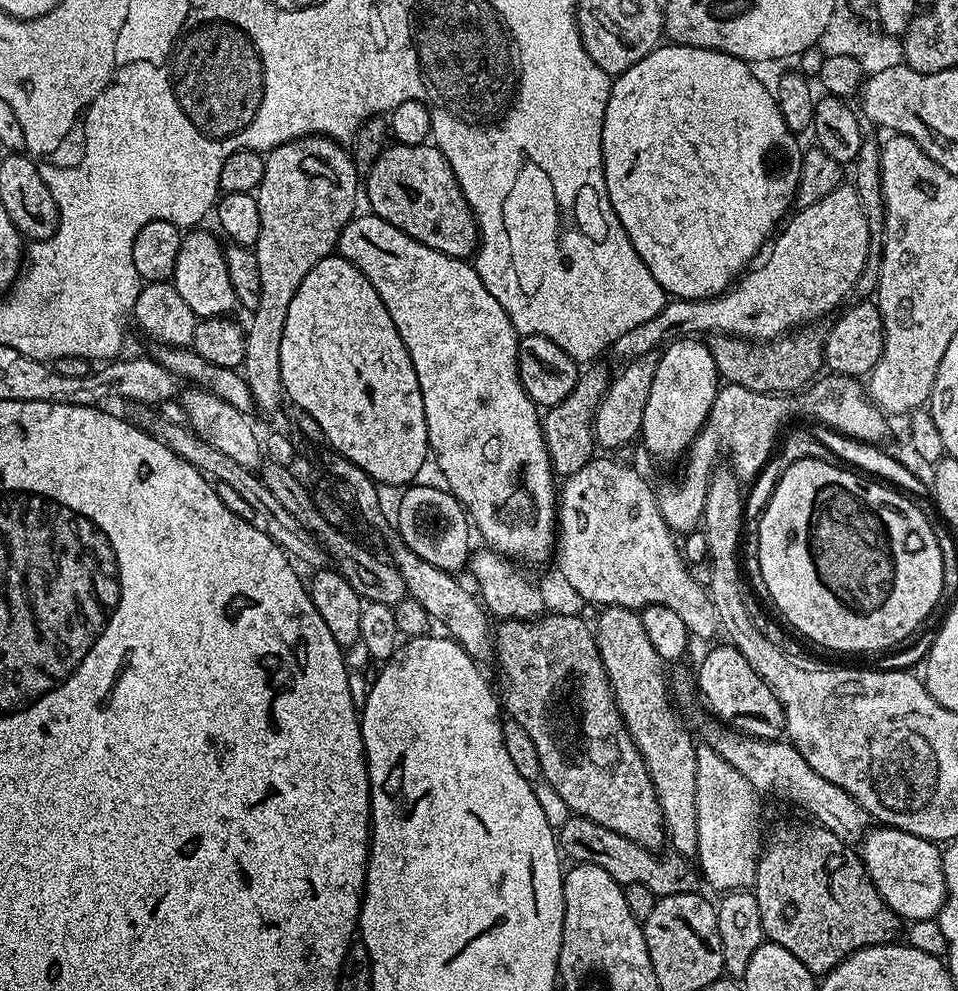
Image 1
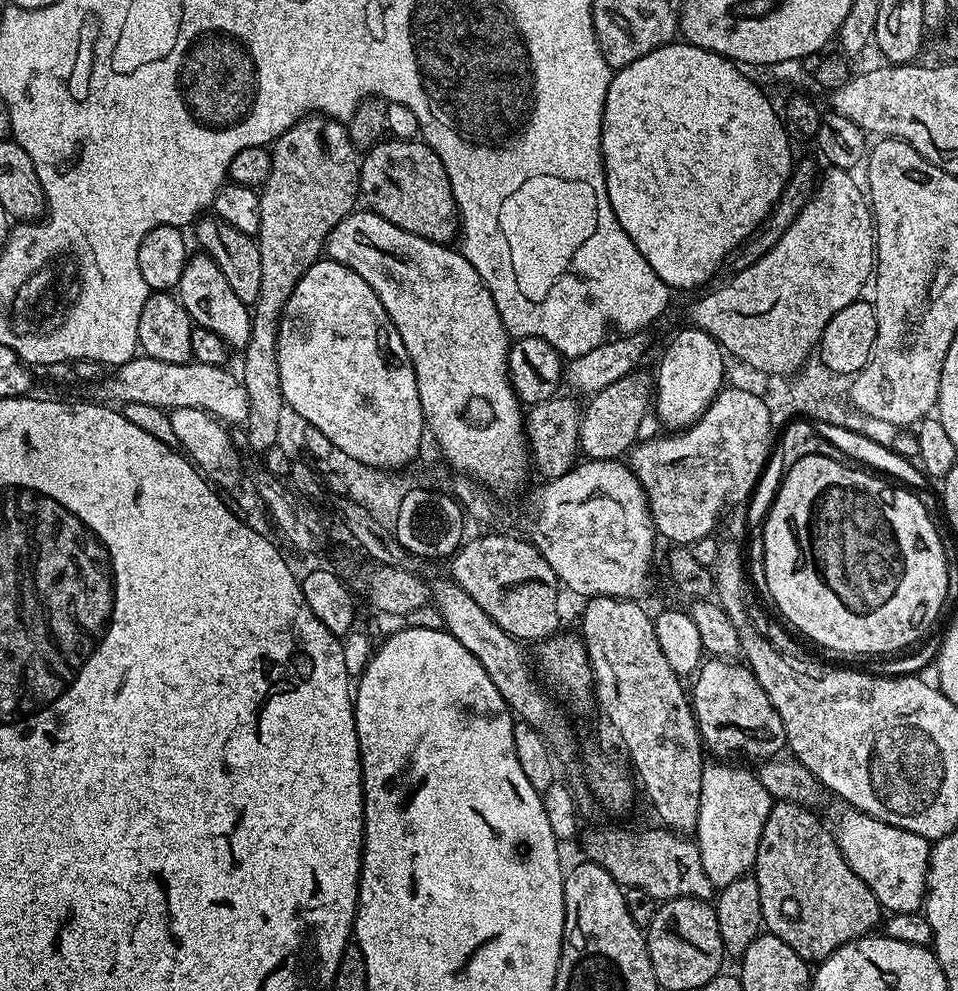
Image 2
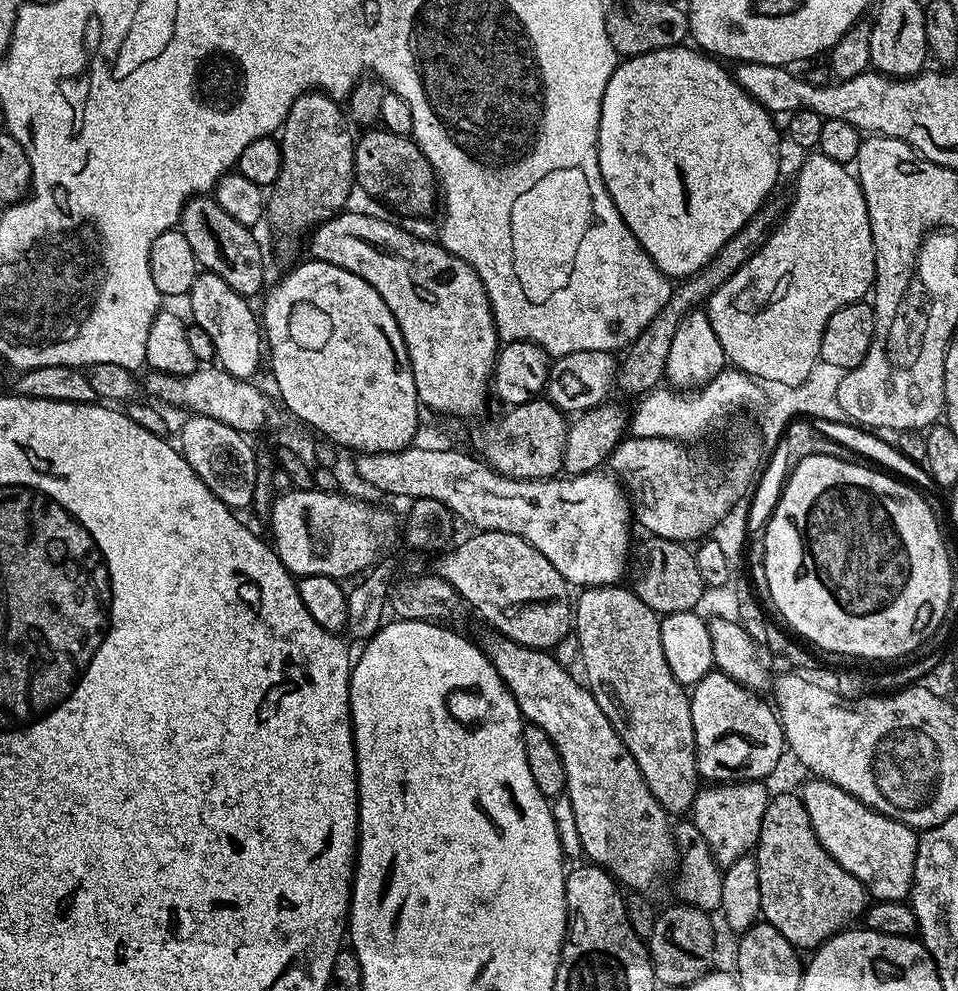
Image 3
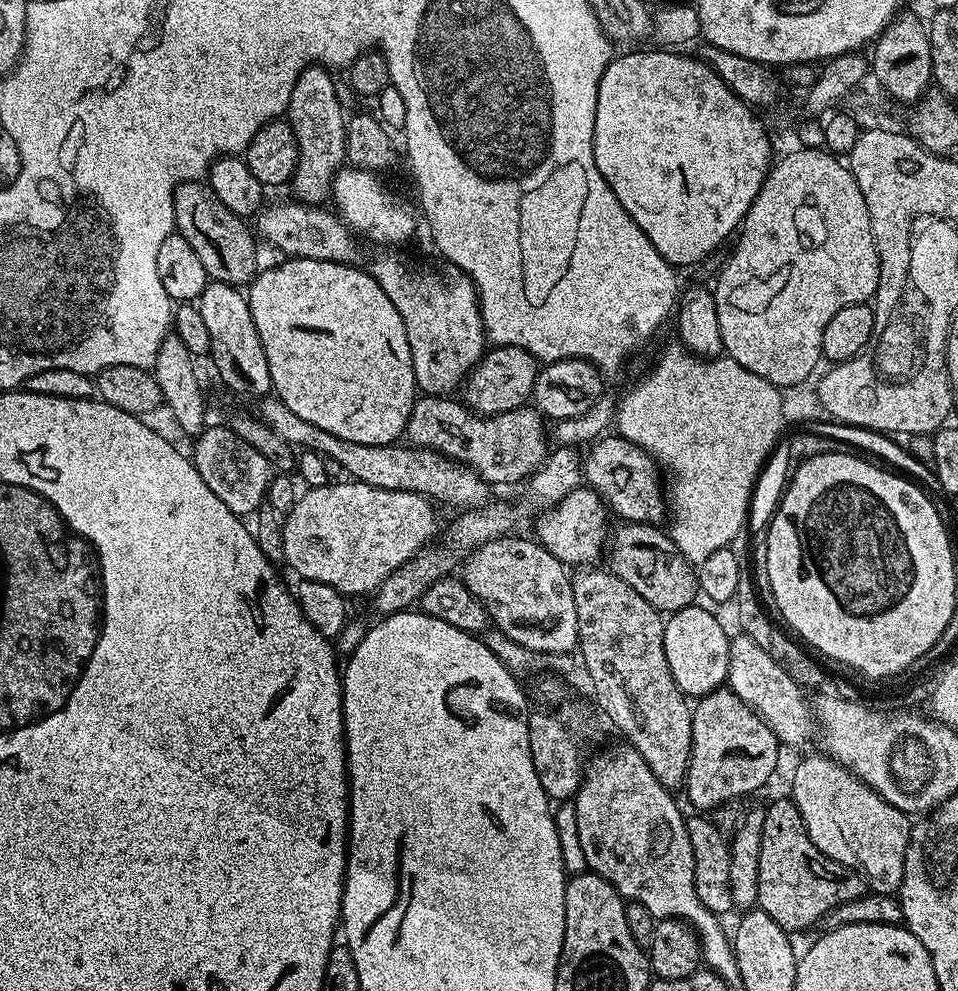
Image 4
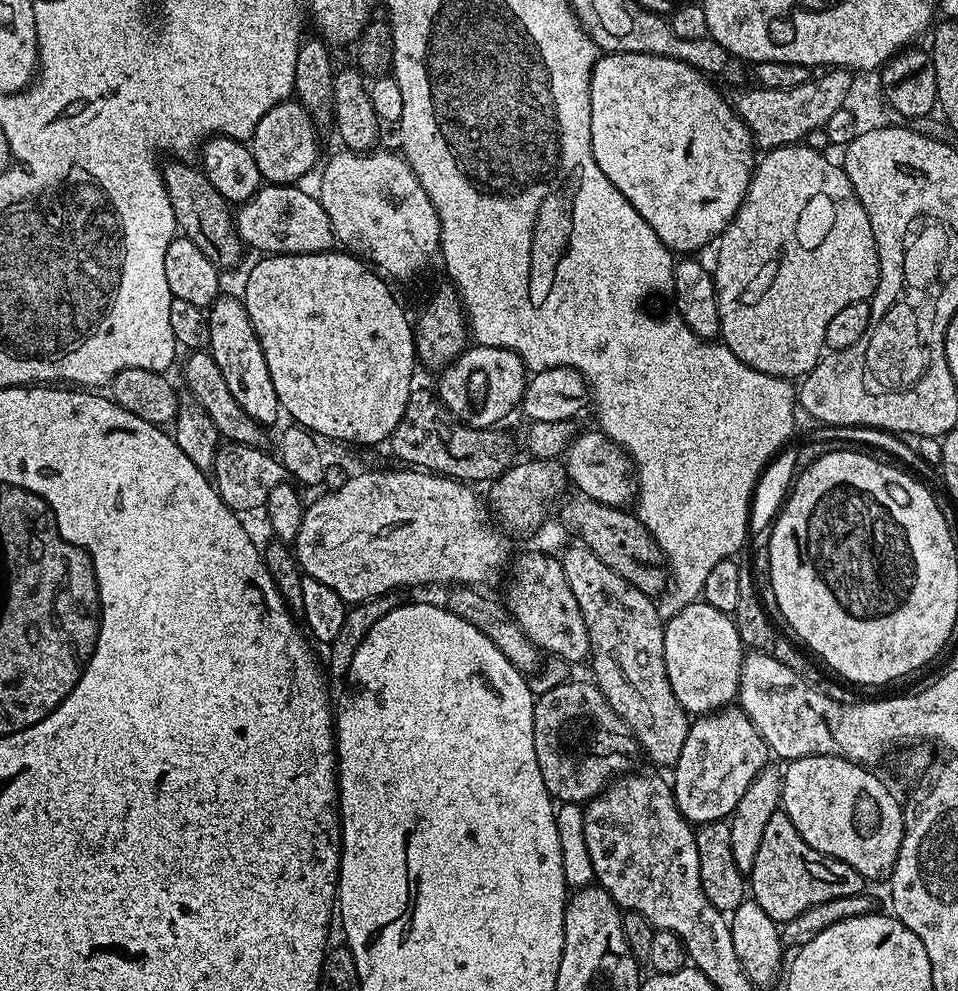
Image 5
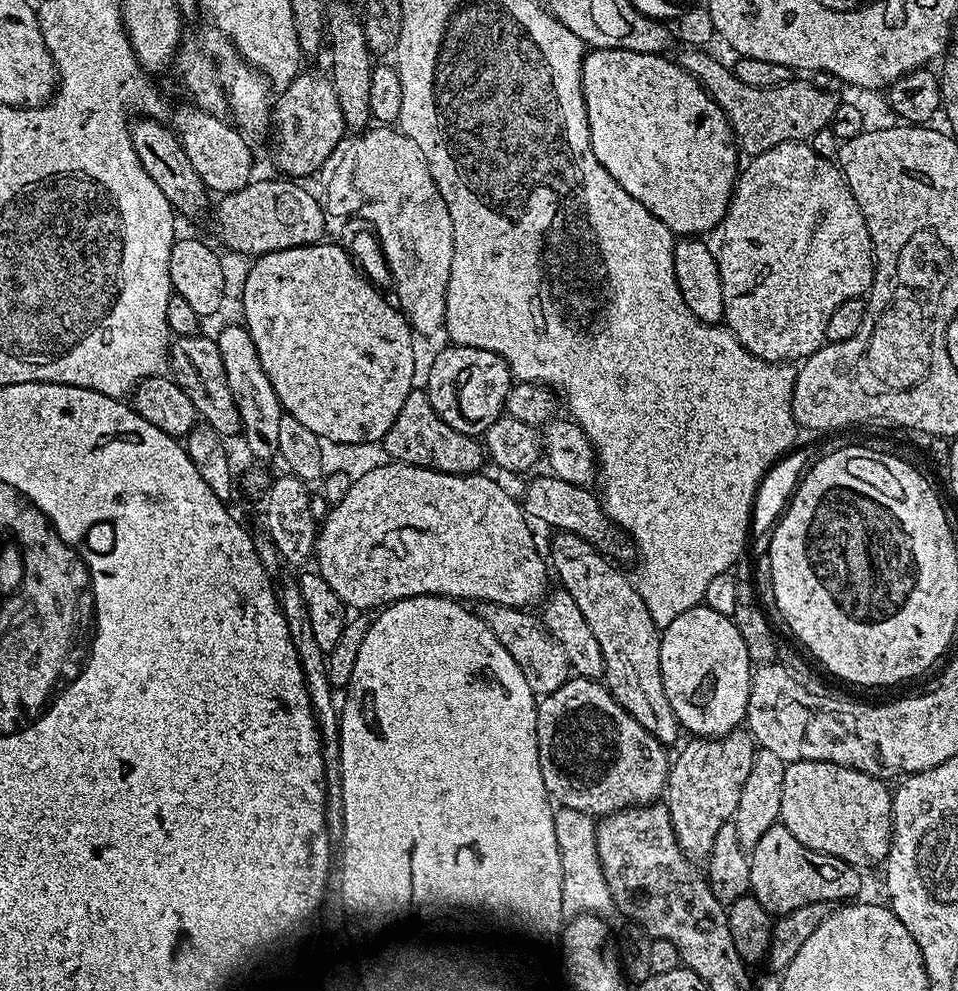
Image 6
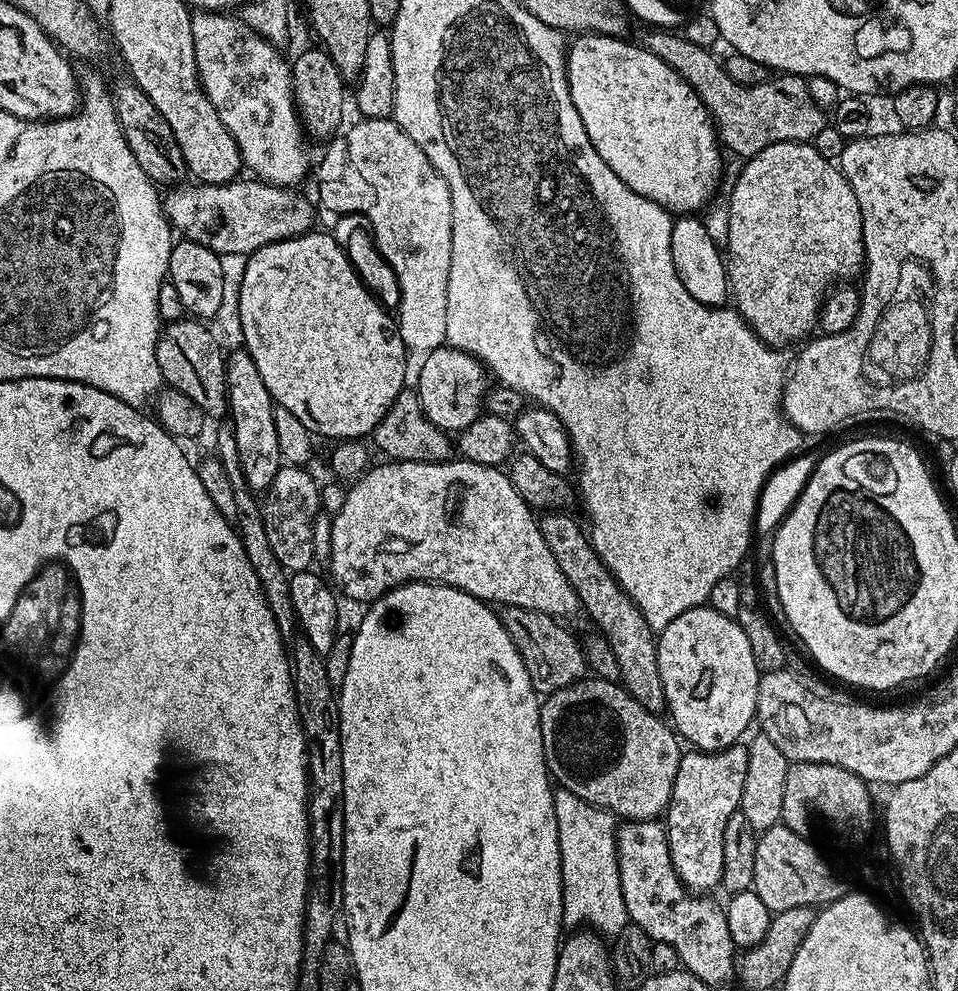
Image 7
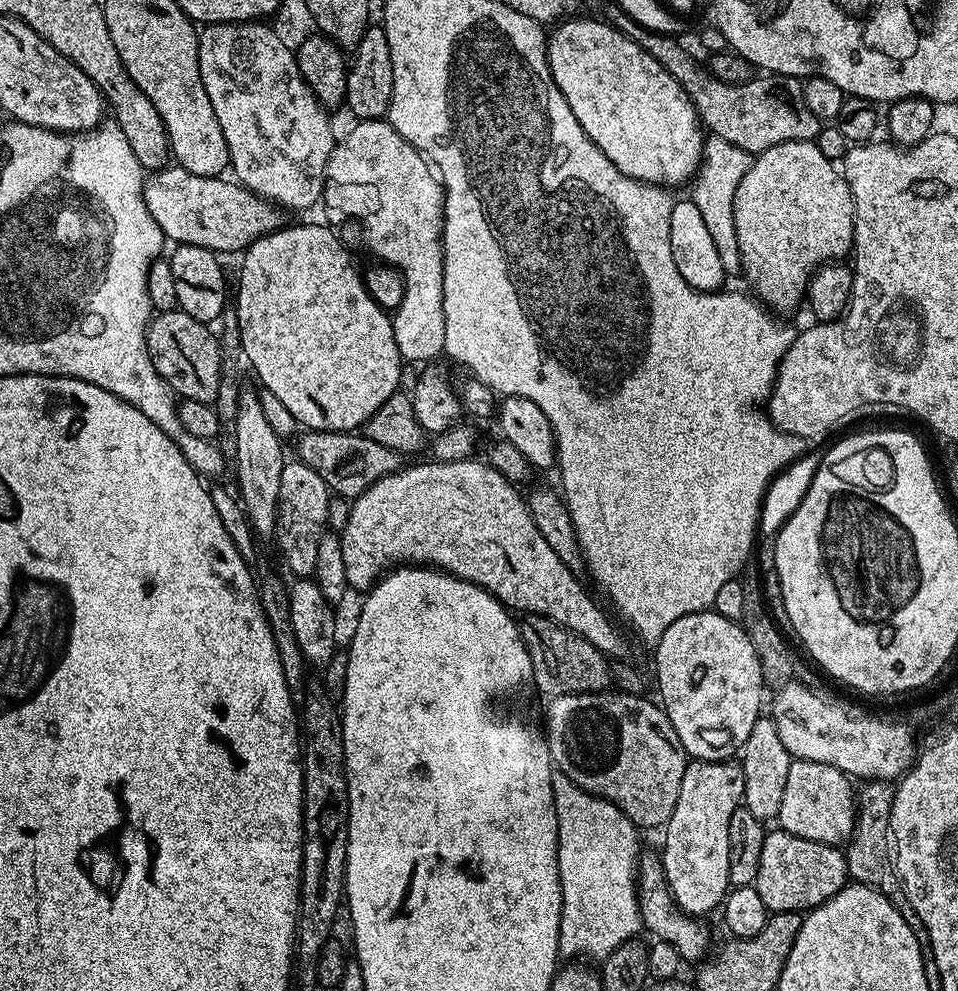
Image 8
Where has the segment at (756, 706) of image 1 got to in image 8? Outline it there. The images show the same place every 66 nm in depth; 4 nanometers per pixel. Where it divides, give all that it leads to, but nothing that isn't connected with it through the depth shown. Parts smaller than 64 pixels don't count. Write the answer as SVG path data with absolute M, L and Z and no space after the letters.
M731 759L726 760L692 760L689 763L686 774L682 774L682 790L678 790L678 802L674 806L674 814L670 814L668 823L663 825L664 832L664 852L662 851L662 863L664 865L664 877L668 883L669 890L672 891L672 897L678 907L683 912L697 918L707 917L707 912L712 912L721 907L724 903L724 897L730 891L728 879L730 878L730 818L734 814L736 808L741 807L744 798L744 772L740 768L739 763L733 762Z

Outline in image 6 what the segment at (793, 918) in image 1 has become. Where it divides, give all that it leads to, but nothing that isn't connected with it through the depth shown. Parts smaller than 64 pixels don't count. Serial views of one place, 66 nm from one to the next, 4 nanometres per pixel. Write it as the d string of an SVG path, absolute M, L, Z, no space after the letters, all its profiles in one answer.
M779 822L770 826L770 830L762 834L758 846L750 850L750 892L769 914L783 914L790 910L798 910L798 906L806 906L810 902L851 901L859 897L856 895L864 884L860 876L863 876L861 869L855 864L848 864L842 858L834 858L830 854L822 854L818 850L810 850L802 846L802 842L798 842L798 838L794 838L794 834L790 834L790 830L786 830L786 826Z

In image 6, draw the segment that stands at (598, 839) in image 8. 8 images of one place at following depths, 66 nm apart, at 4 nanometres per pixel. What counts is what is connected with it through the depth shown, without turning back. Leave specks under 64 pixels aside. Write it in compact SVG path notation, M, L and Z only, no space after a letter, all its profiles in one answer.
M560 808L554 818L554 834L558 834L558 854L562 858L562 910L566 914L613 911L610 886L606 884L604 867L596 845L597 821L587 812L574 808Z

